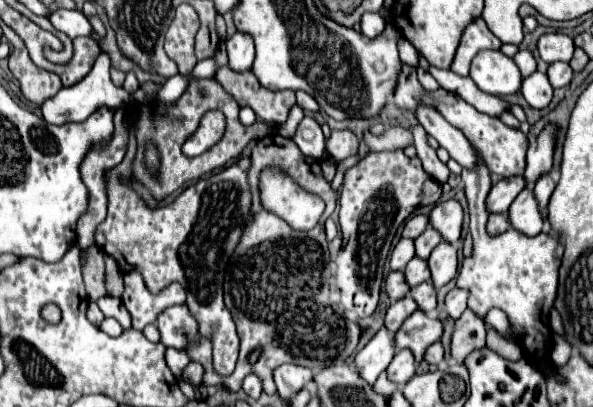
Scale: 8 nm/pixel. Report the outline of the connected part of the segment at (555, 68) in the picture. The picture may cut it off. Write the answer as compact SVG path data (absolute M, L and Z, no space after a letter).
M552 62L548 66L548 78L550 78L550 84L554 88L568 86L570 80L572 80L572 76L574 76L574 72L572 72L572 68L566 62Z

